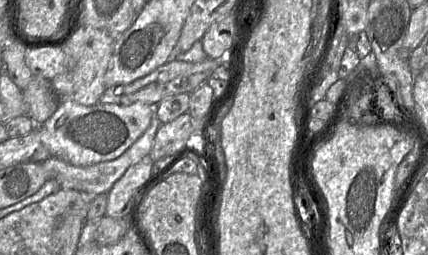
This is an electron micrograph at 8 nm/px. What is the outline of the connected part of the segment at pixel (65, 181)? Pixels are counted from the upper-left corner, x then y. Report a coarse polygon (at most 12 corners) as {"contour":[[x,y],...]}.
{"contour":[[161,122],[121,156],[88,166],[56,157],[41,164],[60,189],[108,193],[130,166],[149,155]]}

